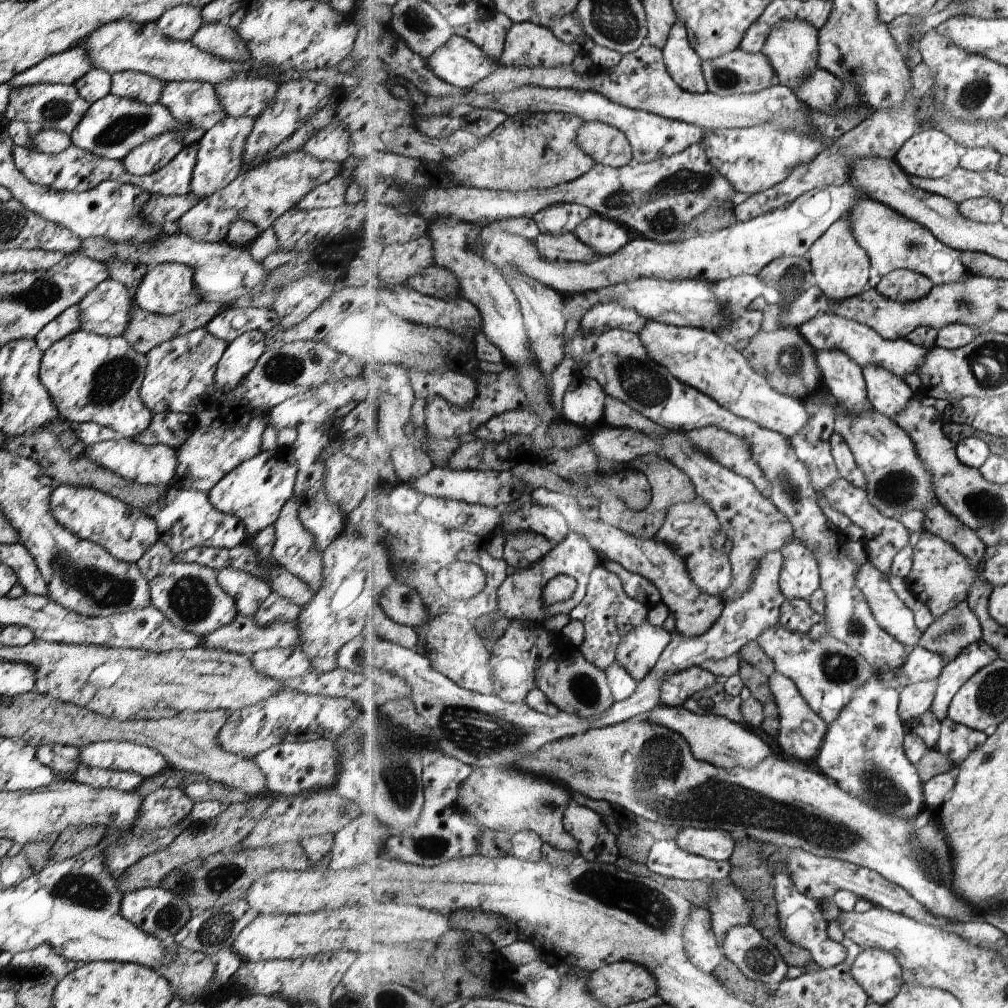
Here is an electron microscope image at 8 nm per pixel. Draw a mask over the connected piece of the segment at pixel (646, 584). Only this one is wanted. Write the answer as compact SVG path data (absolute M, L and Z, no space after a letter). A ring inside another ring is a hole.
M608 560L605 566L617 574L622 580L625 592L631 597L636 598L646 604L648 608L657 606L662 602L662 594L654 584L643 575L627 570L621 563Z

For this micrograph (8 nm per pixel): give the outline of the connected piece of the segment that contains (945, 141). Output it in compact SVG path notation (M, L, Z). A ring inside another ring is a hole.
M928 128L905 142L895 159L907 175L938 179L957 169L962 157L954 138L941 130Z

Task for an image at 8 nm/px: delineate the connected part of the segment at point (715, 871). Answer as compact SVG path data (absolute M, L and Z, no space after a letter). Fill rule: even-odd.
M661 841L657 842L655 846L650 849L646 860L646 866L653 872L664 874L669 878L680 878L685 880L705 880L709 878L712 882L727 880L729 874L731 874L731 862L718 861L717 859L710 859L695 853L690 853L685 849L682 849L674 841Z

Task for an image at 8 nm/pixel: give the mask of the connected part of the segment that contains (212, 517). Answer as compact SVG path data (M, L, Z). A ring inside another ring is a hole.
M172 485L157 503L141 510L155 521L158 539L171 549L173 556L193 547L229 550L243 542L244 524L236 516L213 508L206 493L201 491L179 489Z

